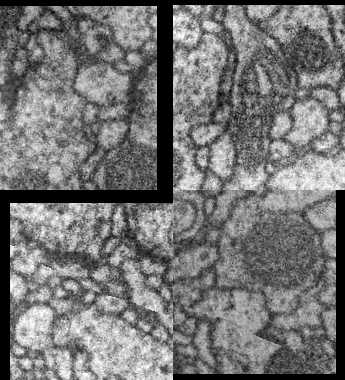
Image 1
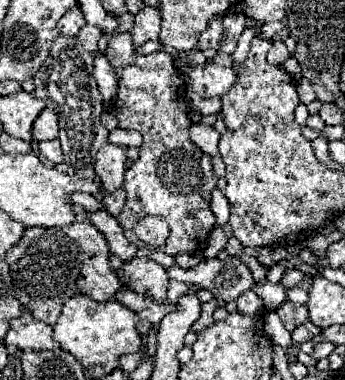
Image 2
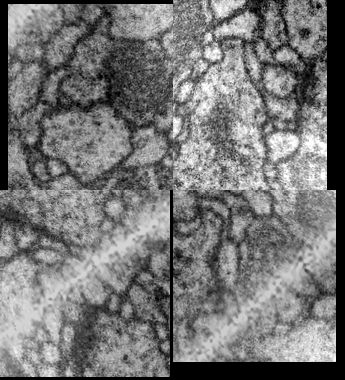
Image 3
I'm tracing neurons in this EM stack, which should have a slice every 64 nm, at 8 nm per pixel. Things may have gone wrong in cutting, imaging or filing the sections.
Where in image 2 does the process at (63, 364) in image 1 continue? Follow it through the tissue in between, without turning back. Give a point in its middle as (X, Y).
(304, 332)

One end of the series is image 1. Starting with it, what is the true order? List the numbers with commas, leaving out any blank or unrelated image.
1, 2, 3

